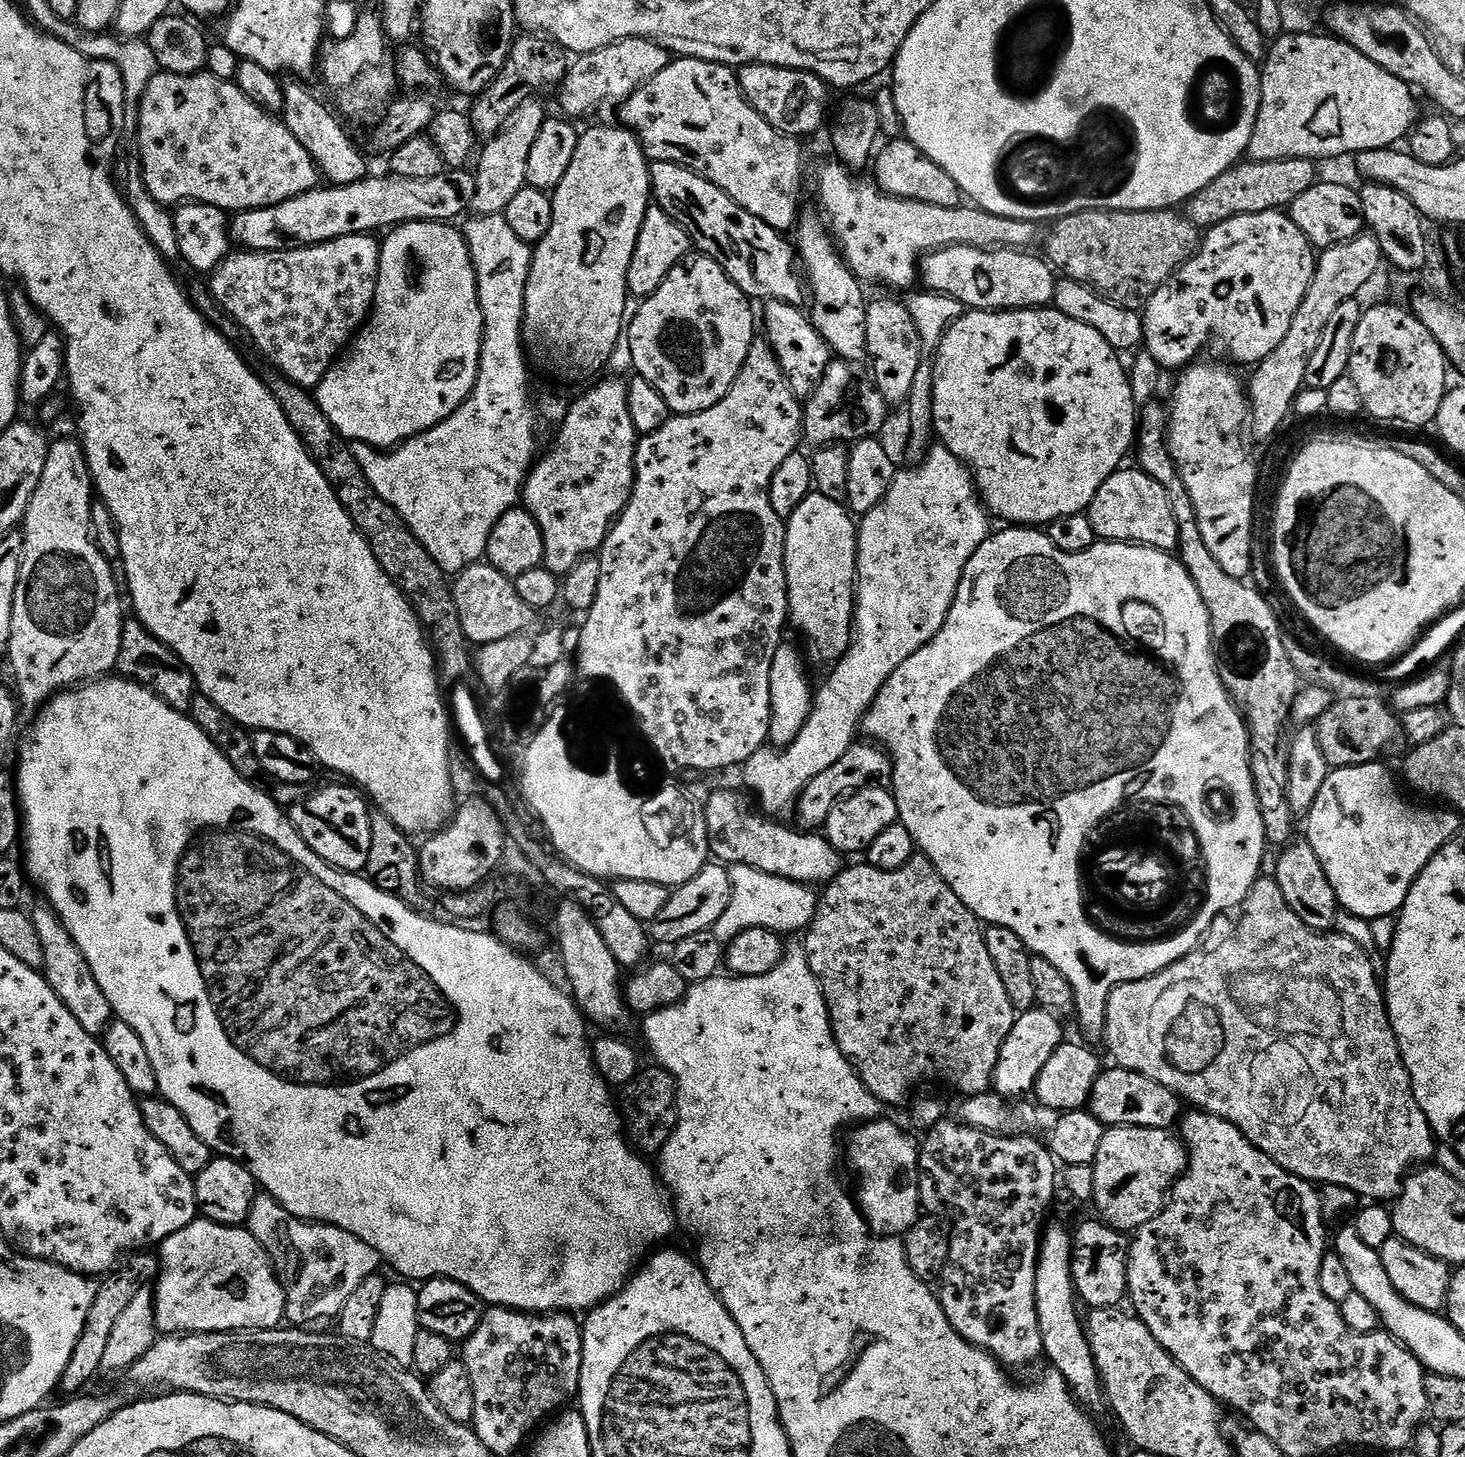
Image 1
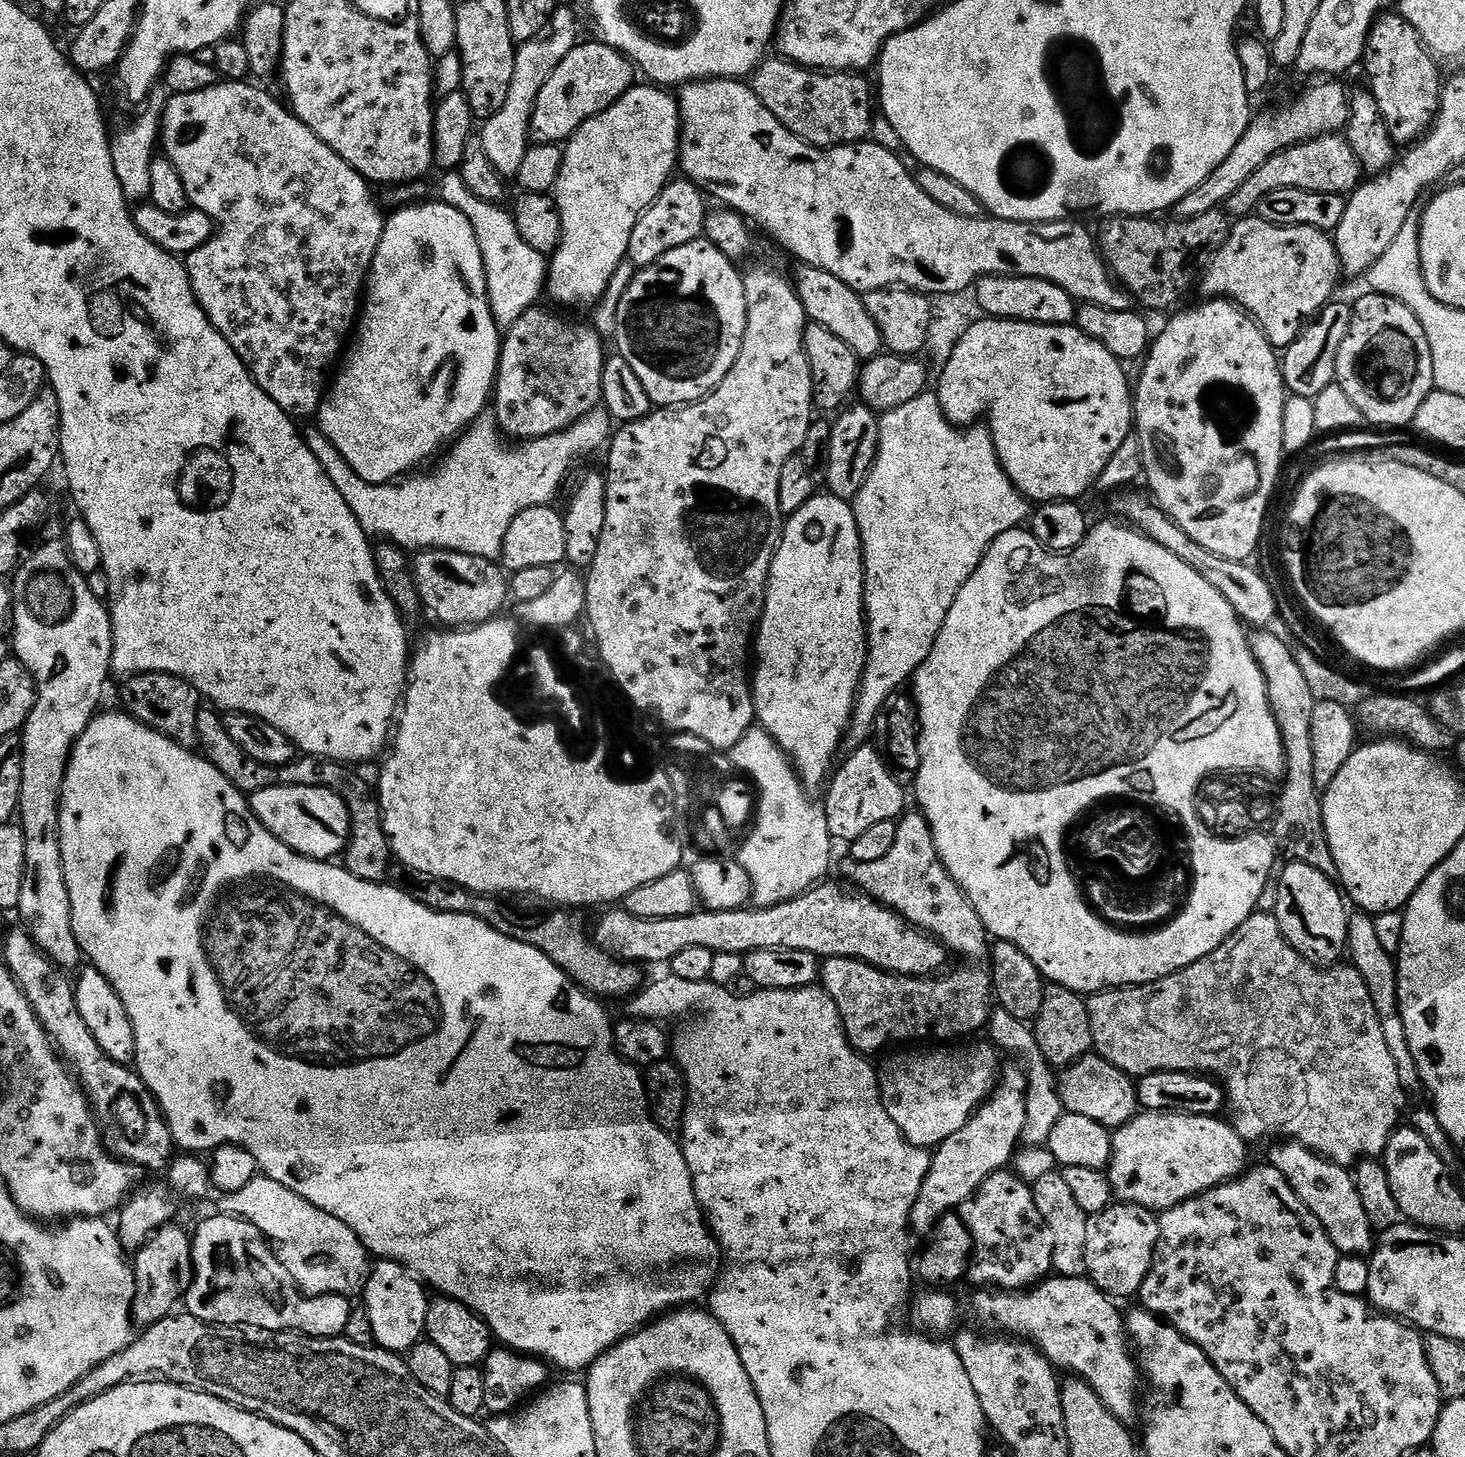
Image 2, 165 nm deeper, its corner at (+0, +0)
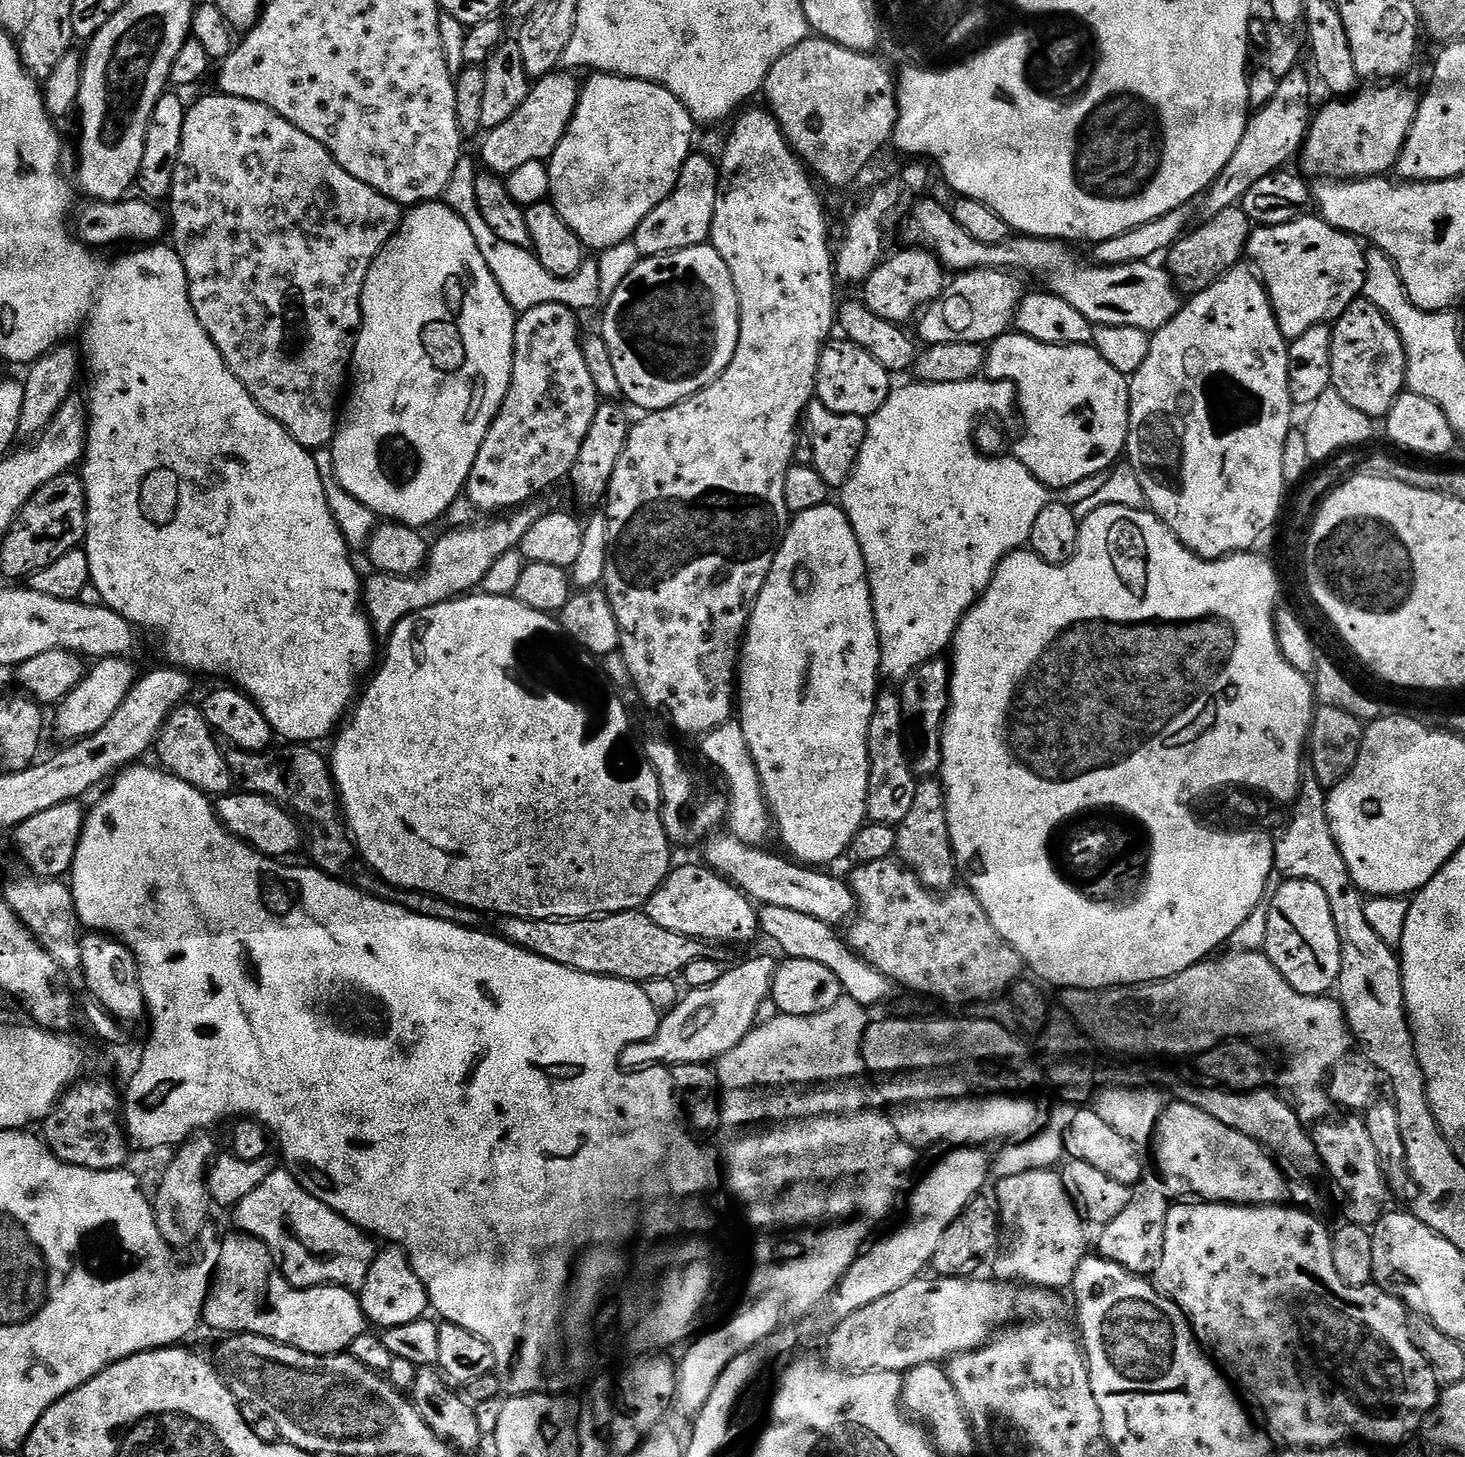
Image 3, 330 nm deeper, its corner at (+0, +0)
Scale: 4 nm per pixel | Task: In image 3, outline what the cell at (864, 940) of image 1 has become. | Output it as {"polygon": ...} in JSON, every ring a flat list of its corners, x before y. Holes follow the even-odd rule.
{"polygon":[[924,778,914,790,914,802,906,818,896,828,896,852,924,885,933,890,947,890,957,883,958,865,952,852,950,826,946,822,944,786,936,778]]}

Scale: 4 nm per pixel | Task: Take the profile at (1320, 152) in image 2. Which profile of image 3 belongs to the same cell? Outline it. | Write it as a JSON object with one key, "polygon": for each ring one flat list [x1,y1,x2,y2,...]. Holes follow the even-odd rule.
{"polygon":[[1384,82,1379,86,1364,86,1347,98,1336,98,1324,109,1311,117,1304,146,1299,153,1298,161,1304,169,1303,175,1308,178,1331,178,1333,181,1365,180,1368,176,1382,176,1391,173,1400,160,1406,146,1406,138,1412,129,1416,111,1420,105,1420,96,1412,88,1400,84,1404,82]]}

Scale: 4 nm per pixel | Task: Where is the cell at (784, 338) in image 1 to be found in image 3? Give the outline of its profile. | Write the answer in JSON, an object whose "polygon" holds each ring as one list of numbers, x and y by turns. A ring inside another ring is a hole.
{"polygon":[[847,338,829,339,825,344,816,375,815,399,822,402,828,410,836,414,854,414,855,416,873,416,886,402,886,398,894,387,894,376,874,358,862,350,862,346]]}

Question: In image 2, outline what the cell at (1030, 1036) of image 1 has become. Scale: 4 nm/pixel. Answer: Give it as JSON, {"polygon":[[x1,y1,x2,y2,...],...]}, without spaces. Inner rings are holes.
{"polygon":[[1005,1067,999,1073,996,1091,988,1097,987,1101,981,1104,980,1108,958,1130,958,1134,950,1134,940,1144,940,1147,932,1152,932,1161,930,1170,922,1182,922,1190,918,1190,918,1198,912,1207,911,1231,920,1235,920,1238,927,1238,932,1235,942,1217,955,1213,961,1204,972,1199,972,1195,990,1178,990,1174,1003,1172,1013,1163,1013,1156,1021,1147,1021,1136,1023,1127,1026,1126,1026,1096,1027,1096,1027,1078,1023,1067,1017,1068]]}

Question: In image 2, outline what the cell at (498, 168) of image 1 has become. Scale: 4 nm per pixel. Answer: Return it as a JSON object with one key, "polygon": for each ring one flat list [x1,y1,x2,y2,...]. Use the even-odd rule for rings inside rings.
{"polygon":[[564,6,557,7,556,11,548,17,548,24,537,36,519,45,514,58,514,78,510,78,510,94,506,94,506,102,502,110,494,114,489,120,483,121,478,139,485,158,492,169,502,177,514,178,522,167,522,158,526,158,530,147,530,133,528,123,534,114,534,102,538,98,538,90,546,86,546,78,554,74,554,66,570,54,570,50,578,43,576,37,576,16]]}

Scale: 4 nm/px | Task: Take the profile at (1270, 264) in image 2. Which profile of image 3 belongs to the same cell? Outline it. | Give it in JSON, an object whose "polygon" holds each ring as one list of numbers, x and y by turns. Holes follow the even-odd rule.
{"polygon":[[1301,215,1299,220,1291,220,1278,226,1253,227,1252,237,1248,239,1246,256,1254,265,1255,271,1264,282,1264,288,1272,299,1272,309,1285,340,1297,340,1306,330,1319,324,1331,325,1344,311,1361,299,1366,282,1366,255,1357,237,1341,232,1328,224,1319,215]]}

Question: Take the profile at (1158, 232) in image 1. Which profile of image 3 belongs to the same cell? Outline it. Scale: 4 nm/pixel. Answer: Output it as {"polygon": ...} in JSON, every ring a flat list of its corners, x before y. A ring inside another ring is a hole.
{"polygon":[[1240,206,1222,210,1222,214,1203,222,1205,224,1201,228,1193,227,1185,232,1166,253,1166,267,1177,289,1184,294,1206,290,1220,276,1241,263,1245,259,1248,239,1252,237,1254,227,1252,219]]}

